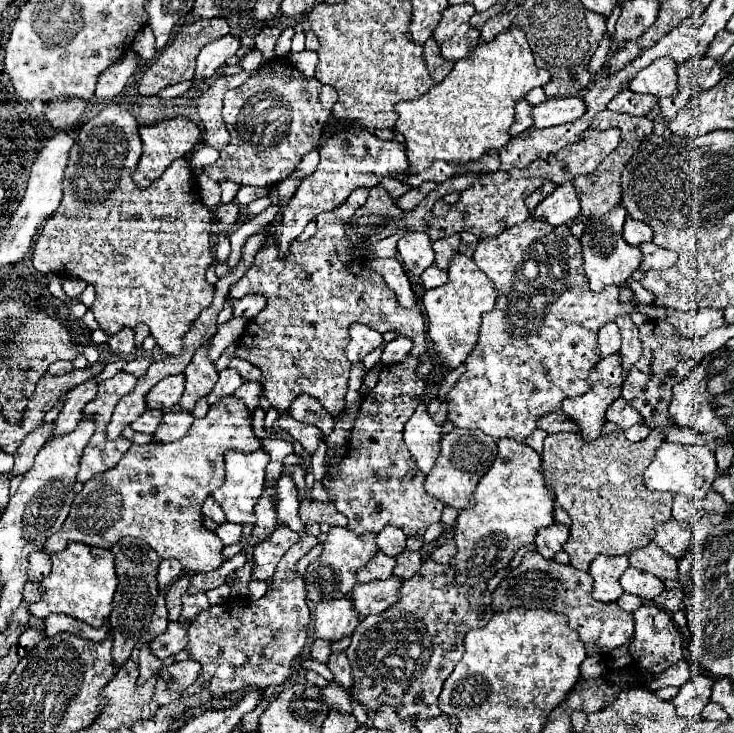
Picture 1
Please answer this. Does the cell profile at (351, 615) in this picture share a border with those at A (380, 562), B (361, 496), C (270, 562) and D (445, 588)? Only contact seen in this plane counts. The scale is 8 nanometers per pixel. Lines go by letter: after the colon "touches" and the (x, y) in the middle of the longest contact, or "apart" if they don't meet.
A: apart
B: apart
C: apart
D: touches (356, 627)

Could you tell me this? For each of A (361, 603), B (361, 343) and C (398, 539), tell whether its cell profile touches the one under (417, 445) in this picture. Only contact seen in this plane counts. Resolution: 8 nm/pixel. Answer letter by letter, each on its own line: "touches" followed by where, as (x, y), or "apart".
A: apart
B: apart
C: apart

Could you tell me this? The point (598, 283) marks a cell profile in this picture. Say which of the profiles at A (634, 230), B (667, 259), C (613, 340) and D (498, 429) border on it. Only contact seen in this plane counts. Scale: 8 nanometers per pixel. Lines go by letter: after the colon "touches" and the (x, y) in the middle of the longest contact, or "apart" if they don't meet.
A: touches (623, 236)
B: touches (641, 255)
C: apart
D: touches (587, 276)

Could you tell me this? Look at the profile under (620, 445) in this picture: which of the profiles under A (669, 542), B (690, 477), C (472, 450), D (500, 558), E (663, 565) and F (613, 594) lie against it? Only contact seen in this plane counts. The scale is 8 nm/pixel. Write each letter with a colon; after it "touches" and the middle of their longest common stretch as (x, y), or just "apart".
A: touches (659, 524)
B: touches (647, 467)
C: apart
D: touches (545, 479)
E: touches (639, 548)
F: touches (605, 555)

